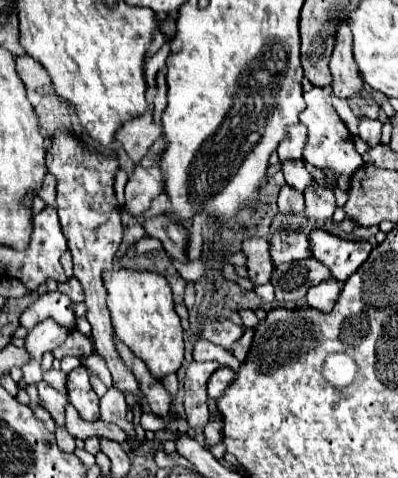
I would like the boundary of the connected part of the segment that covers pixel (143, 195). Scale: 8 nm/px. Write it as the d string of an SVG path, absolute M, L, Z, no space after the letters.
M137 165L133 175L127 181L125 187L125 205L123 209L127 209L131 215L139 217L143 215L151 201L163 193L163 173L159 171L159 167L141 167Z

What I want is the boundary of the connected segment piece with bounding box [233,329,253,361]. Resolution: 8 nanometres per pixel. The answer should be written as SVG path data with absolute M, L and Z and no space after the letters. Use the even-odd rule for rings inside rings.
M245 329L245 333L243 333L243 337L239 339L239 343L235 343L233 355L235 355L239 361L245 361L247 351L249 351L249 345L251 345L251 339L253 339L253 329Z

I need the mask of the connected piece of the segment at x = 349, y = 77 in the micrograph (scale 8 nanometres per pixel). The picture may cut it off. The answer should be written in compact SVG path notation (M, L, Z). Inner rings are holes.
M341 23L335 35L335 49L329 63L333 75L333 95L339 99L359 97L363 91L363 79L359 77L359 67L355 67L351 51L351 29L347 23Z

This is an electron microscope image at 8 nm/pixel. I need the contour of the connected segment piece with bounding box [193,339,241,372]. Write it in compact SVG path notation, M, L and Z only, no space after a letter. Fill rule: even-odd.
M199 339L195 343L195 347L193 347L193 359L195 361L217 361L221 365L227 365L227 367L230 367L235 372L237 367L241 365L227 349L219 347L219 345L213 345L213 343L205 341L205 339Z

